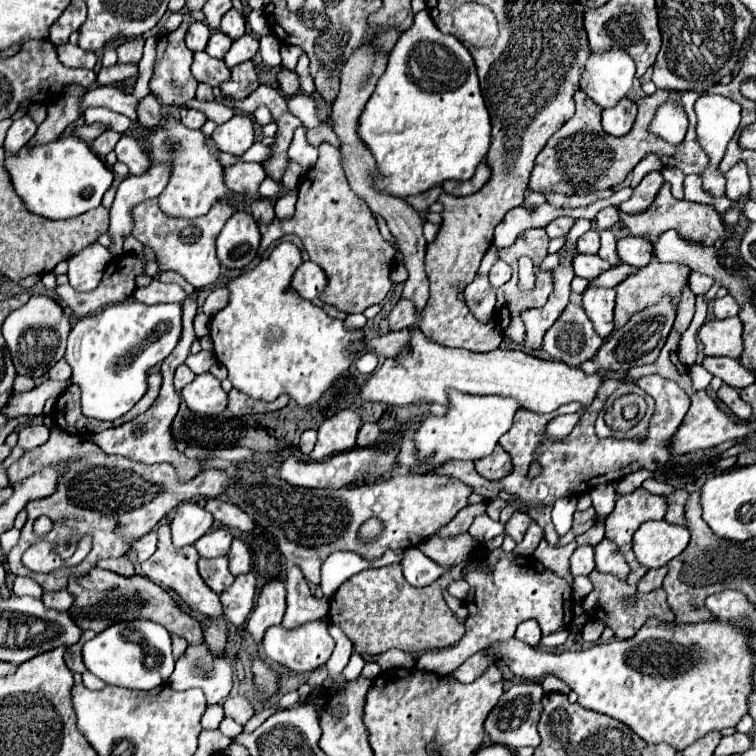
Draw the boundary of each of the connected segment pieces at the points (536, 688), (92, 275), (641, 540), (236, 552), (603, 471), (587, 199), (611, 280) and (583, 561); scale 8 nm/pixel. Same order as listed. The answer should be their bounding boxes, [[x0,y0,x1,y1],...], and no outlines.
[[485,682,543,750],[67,242,111,292],[633,522,689,568],[227,540,251,576],[435,376,689,506],[543,190,615,208],[591,264,638,288],[571,546,595,576]]

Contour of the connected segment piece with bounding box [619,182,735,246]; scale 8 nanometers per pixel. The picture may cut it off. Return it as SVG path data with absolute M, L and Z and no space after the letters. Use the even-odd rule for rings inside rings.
M663 182L655 202L651 204L651 208L647 208L647 212L641 214L625 214L621 212L621 222L625 224L625 228L629 230L629 234L633 236L645 236L649 240L655 240L655 236L661 236L667 230L677 230L679 236L683 236L683 240L691 240L695 244L707 244L711 246L717 238L721 236L733 236L733 230L727 230L721 216L717 214L717 210L713 206L703 206L703 204L695 204L695 202L687 202L687 200L675 200L671 196L671 184Z

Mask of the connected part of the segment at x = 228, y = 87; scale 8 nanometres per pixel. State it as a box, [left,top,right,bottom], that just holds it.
[219,62,259,100]

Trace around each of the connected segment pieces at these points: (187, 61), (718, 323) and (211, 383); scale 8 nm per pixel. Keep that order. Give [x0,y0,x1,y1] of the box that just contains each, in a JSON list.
[[149,20,197,106],[697,316,743,358],[181,374,227,414]]

